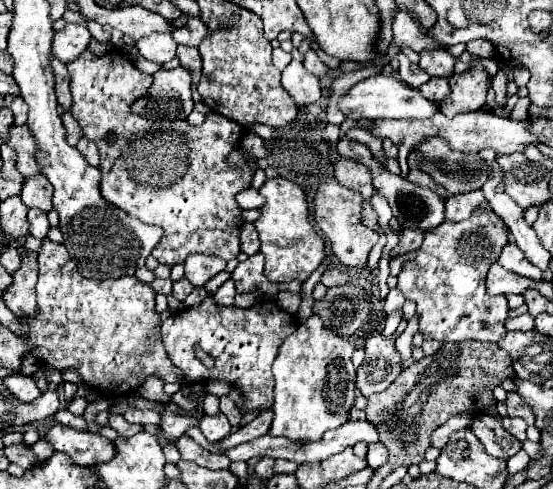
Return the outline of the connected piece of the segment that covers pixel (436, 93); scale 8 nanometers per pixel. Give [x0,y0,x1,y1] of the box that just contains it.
[420,77,450,101]

